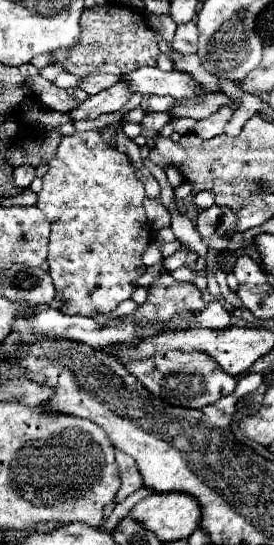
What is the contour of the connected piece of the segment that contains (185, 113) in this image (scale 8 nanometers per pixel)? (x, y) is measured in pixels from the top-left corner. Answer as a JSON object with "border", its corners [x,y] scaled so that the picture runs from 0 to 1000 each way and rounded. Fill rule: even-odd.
{"border":[[[818,171],[759,174],[752,182],[723,185],[642,185],[642,193],[620,200],[620,215],[701,215],[701,218],[752,218],[810,193],[832,193],[847,182]]]}

